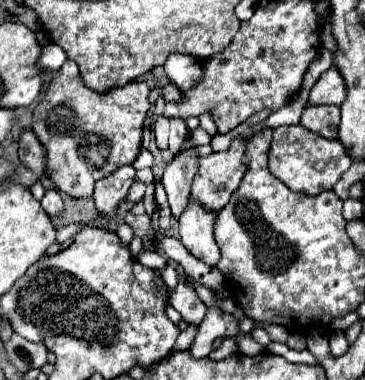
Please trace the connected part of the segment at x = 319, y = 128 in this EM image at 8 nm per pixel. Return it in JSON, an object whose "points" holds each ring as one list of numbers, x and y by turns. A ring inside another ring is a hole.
{"points":[[335,105,305,107,303,115,301,115,301,125,327,139,337,139,339,107,335,107]]}

